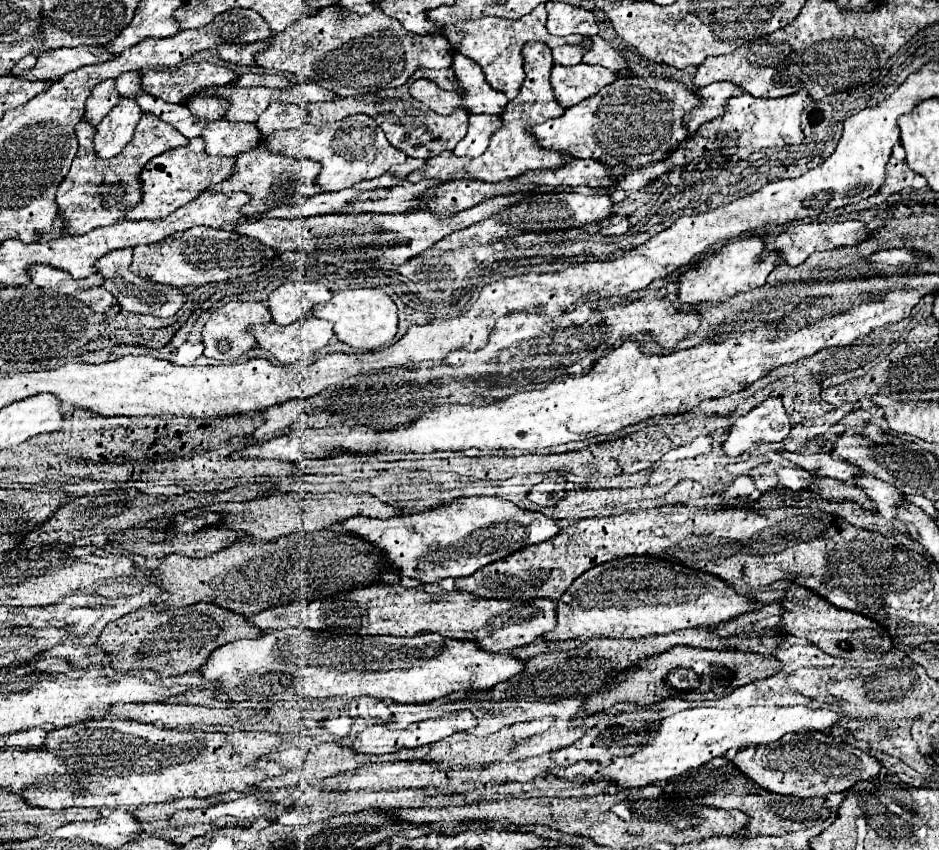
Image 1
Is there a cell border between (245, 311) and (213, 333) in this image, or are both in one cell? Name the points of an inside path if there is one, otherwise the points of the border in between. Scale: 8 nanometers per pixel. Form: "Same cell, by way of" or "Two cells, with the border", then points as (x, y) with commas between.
Same cell, by way of (215, 332)

